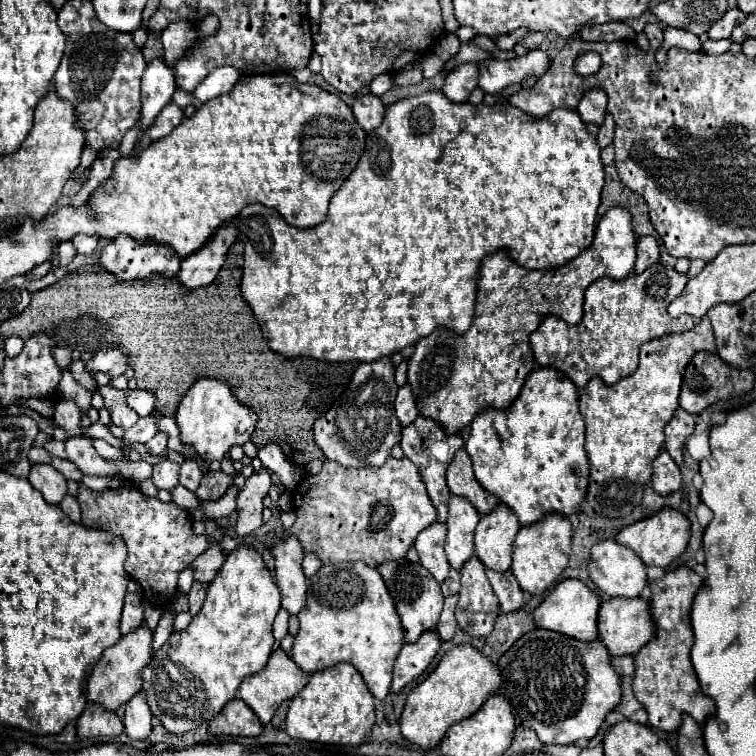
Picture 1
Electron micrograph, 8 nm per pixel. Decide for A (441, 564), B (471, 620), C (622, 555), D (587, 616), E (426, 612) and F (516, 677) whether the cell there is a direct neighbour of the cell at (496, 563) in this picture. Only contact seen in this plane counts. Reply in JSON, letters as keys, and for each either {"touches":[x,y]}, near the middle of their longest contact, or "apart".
{"A":"apart","B":{"touches":[481,561]},"C":"apart","D":"apart","E":"apart","F":"apart"}

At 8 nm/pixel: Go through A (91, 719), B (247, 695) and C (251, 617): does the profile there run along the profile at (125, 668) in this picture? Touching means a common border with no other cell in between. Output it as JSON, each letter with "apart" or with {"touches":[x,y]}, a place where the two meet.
{"A":{"touches":[101,707]},"B":"apart","C":{"touches":[141,673]}}

